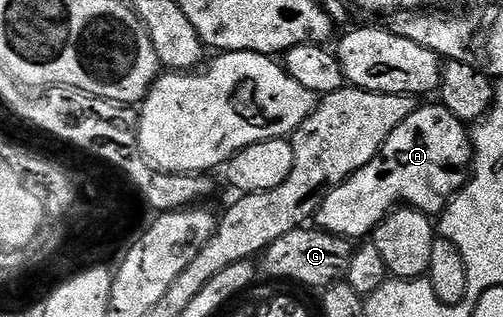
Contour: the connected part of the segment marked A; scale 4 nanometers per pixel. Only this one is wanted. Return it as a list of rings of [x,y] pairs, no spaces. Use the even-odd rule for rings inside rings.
[[[442,103],[434,104],[420,104],[416,107],[413,115],[409,115],[409,119],[405,119],[405,123],[401,123],[401,127],[393,131],[393,135],[389,135],[389,139],[383,144],[383,152],[378,157],[361,167],[361,171],[352,175],[345,184],[329,191],[313,218],[318,228],[334,237],[367,239],[394,209],[410,207],[428,215],[442,213],[448,200],[462,191],[467,184],[473,164],[473,150],[468,126],[459,121],[457,115],[453,115],[453,111],[446,109]]]

